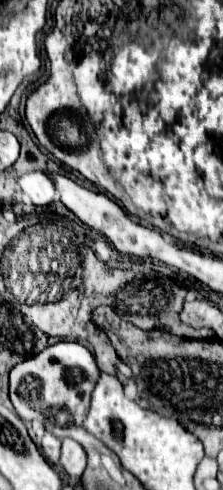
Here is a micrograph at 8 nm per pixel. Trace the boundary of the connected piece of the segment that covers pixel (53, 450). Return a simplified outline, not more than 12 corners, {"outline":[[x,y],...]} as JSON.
{"outline":[[46,432],[42,438],[43,455],[58,464],[60,438]]}

